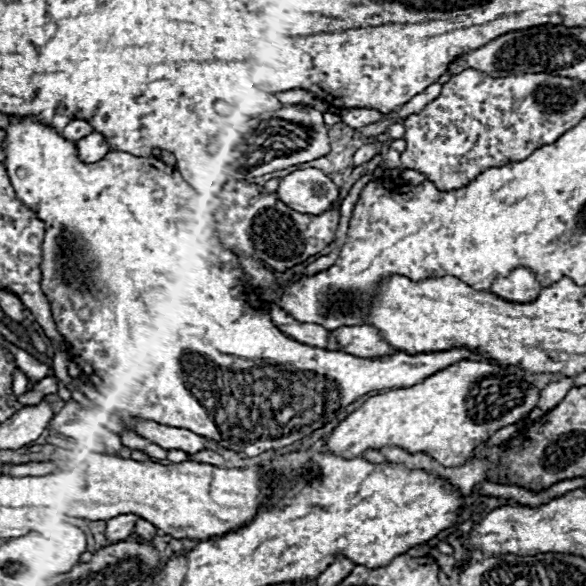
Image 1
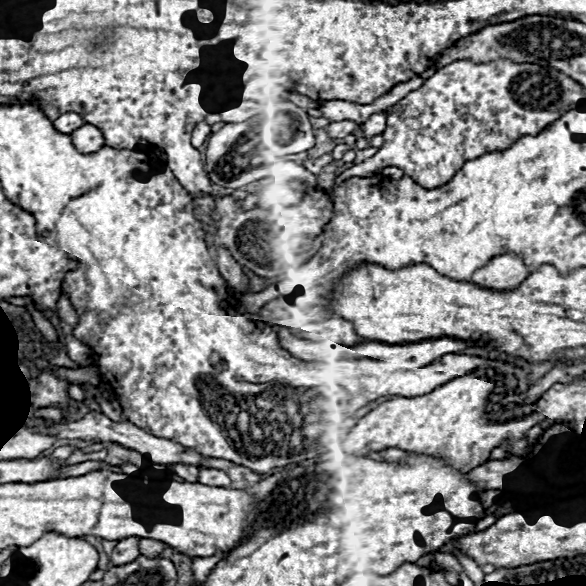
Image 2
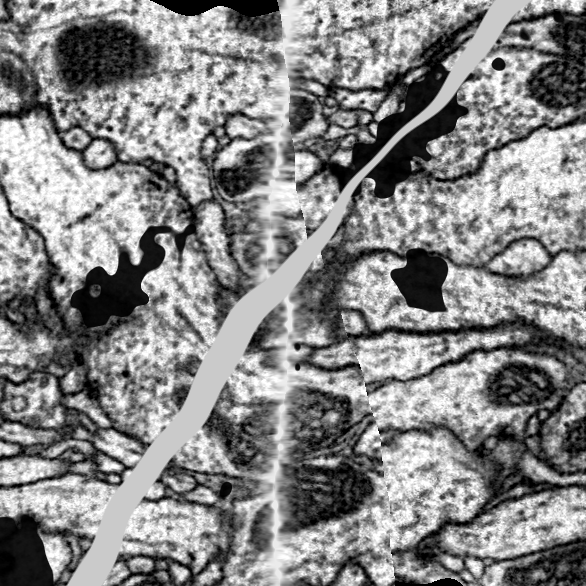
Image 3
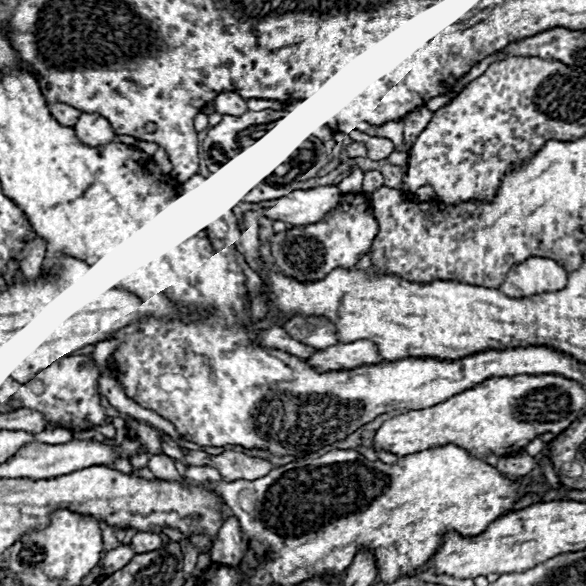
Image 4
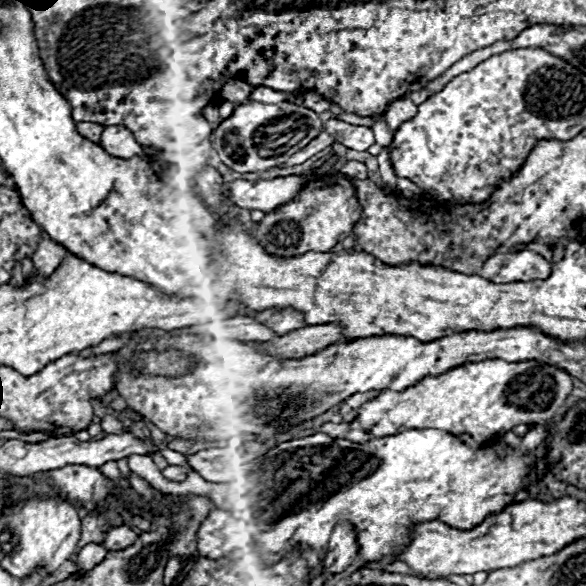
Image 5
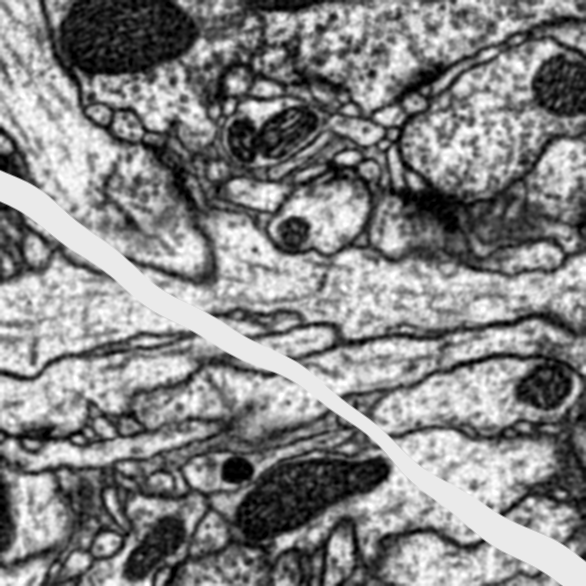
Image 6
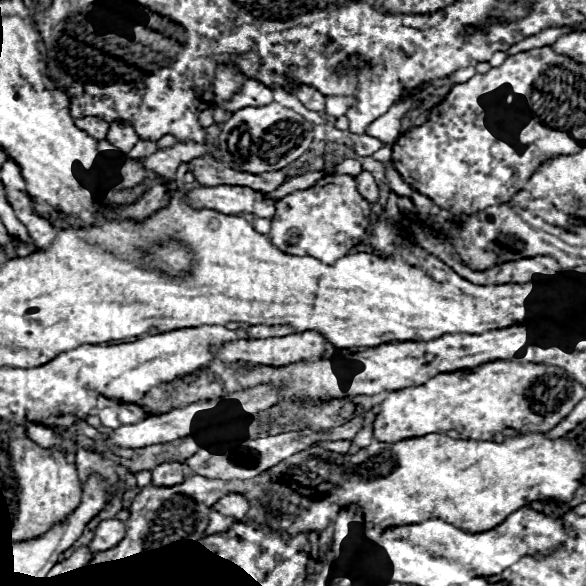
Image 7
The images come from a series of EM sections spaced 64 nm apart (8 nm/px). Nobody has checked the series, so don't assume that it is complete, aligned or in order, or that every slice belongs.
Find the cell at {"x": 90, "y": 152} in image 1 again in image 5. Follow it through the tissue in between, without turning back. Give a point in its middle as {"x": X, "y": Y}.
{"x": 116, "y": 140}

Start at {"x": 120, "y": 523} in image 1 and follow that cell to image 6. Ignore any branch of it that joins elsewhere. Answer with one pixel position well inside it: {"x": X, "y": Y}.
{"x": 78, "y": 562}

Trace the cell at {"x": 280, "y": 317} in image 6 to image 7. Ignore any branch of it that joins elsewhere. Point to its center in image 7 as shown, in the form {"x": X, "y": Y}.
{"x": 256, "y": 332}

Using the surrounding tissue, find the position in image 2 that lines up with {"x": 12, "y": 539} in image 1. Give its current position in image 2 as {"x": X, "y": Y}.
{"x": 29, "y": 545}

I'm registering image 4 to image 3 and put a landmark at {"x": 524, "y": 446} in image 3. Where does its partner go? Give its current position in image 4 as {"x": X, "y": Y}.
{"x": 528, "y": 463}

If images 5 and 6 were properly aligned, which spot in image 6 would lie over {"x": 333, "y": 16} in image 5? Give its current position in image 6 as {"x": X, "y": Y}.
{"x": 343, "y": 8}

